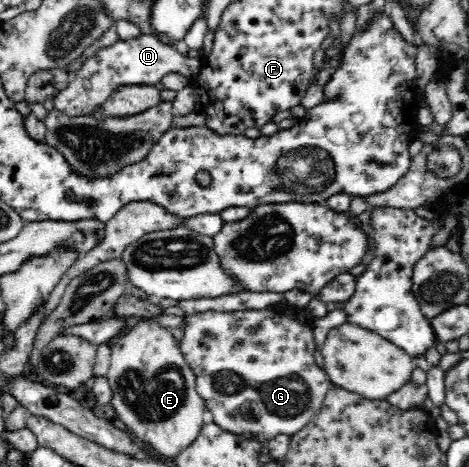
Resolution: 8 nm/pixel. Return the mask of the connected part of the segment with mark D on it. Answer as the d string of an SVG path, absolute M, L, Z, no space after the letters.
M152 32L139 34L137 38L117 41L113 46L99 50L80 70L72 74L67 88L51 97L50 104L67 116L85 116L110 97L115 87L124 84L154 85L169 72L178 72L191 79L198 73L201 64L202 59L189 60L179 52L177 44L163 37Z

